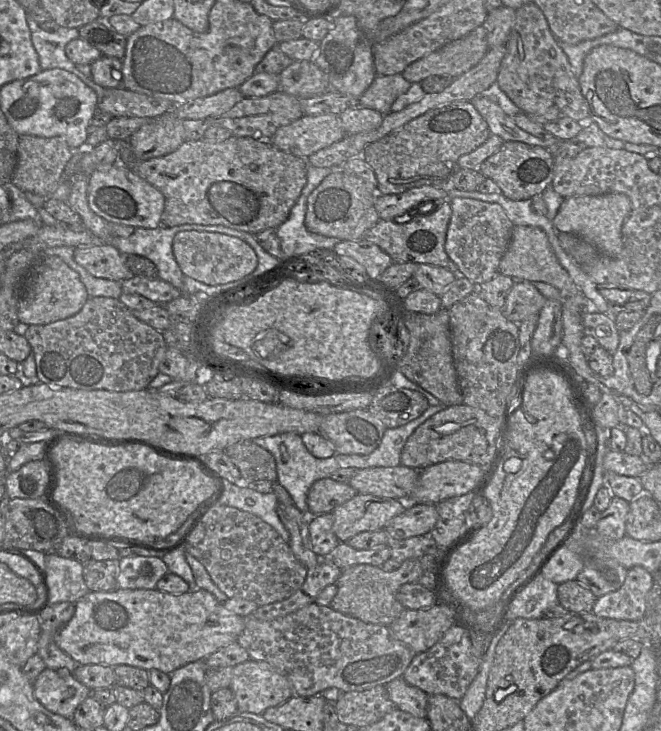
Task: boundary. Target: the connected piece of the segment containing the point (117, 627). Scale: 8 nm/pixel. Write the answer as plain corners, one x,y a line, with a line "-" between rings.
114,589
88,592
75,603
71,620
56,635
57,646
80,665
129,665
171,674
176,669
205,660
217,650
236,642
245,626
245,617
234,614
206,590
170,594
157,589

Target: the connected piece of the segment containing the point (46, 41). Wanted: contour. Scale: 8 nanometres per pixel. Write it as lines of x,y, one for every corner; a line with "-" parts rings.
26,10
26,20
31,31
33,46
39,56
42,70
53,68
64,69
78,76
83,83
93,89
99,98
102,98
106,89
97,85
91,78
82,74
65,53
66,45
73,39
79,38
78,28
60,27
56,32
50,33
40,28

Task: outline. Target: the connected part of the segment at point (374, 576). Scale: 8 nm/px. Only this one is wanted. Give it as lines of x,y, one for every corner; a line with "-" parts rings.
411,558
402,562
401,566
393,571
385,571
381,566
359,564
342,570
336,581
337,593
330,603
335,611
357,618
367,623
389,626
405,610
404,606
397,600
396,592
405,583
416,583
423,574
419,558

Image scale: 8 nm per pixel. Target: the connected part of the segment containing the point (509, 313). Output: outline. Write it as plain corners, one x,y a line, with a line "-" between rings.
517,281
509,291
502,309
504,316
521,323
533,314
539,314
547,298
530,281

